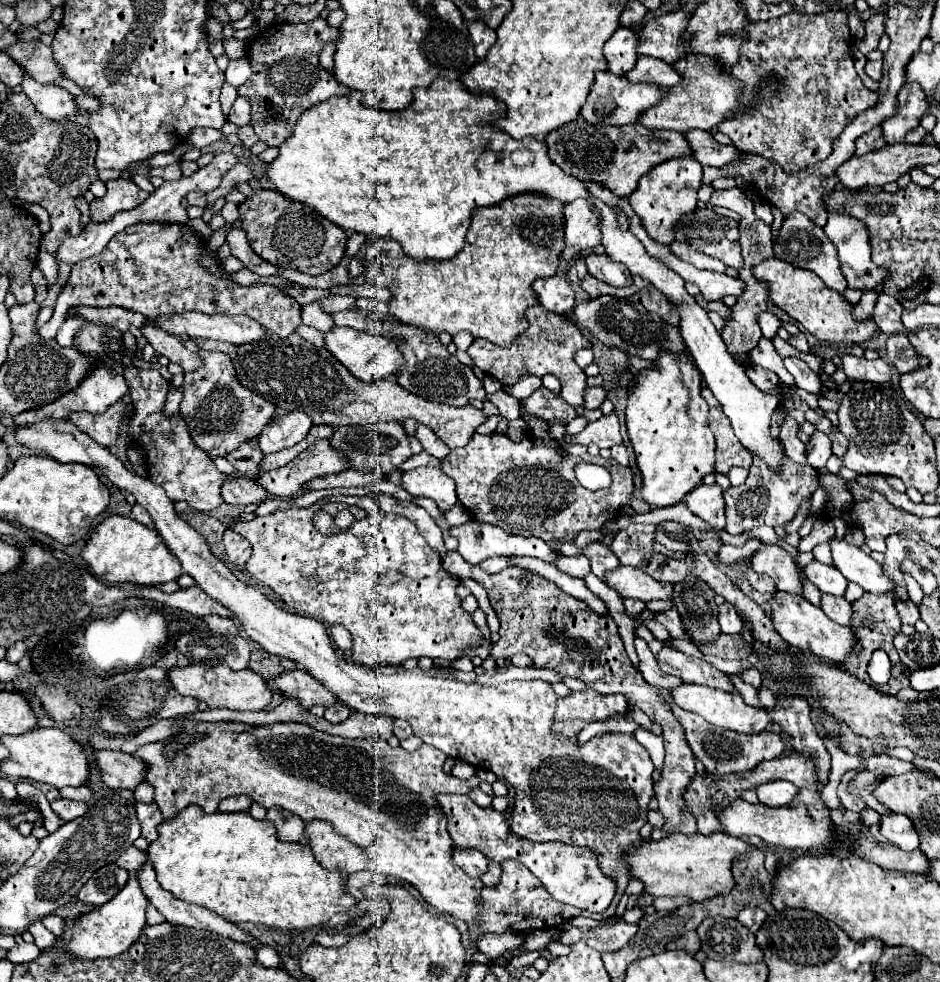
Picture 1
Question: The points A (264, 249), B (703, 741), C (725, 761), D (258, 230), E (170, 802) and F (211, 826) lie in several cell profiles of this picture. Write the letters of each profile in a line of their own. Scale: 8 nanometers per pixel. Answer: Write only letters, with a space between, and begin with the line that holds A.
A D
B C
E
F

